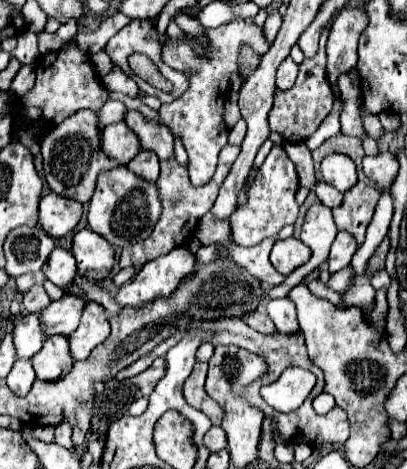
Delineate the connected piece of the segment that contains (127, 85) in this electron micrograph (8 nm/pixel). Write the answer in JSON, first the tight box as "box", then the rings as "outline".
{"box":[102,68,138,98],"outline":[[[112,68],[112,72],[110,74],[106,74],[104,78],[102,78],[102,82],[106,84],[106,88],[110,88],[112,92],[122,92],[122,94],[126,94],[126,96],[130,96],[130,98],[138,98],[138,86],[136,86],[136,82],[132,80],[132,78],[128,78],[128,76],[124,76],[124,72],[120,72],[120,68]]]}

